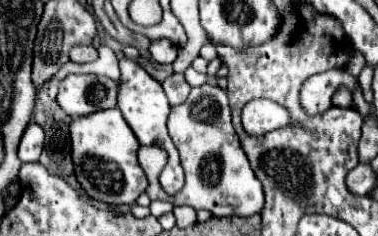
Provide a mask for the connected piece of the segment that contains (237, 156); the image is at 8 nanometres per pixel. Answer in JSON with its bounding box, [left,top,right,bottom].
[148,84,264,218]

